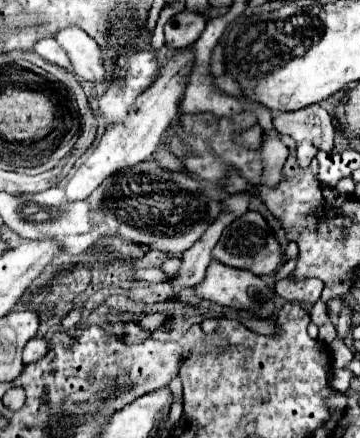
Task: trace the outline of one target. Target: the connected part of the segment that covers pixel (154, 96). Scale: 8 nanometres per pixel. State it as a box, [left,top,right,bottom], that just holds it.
[65,46,193,200]

